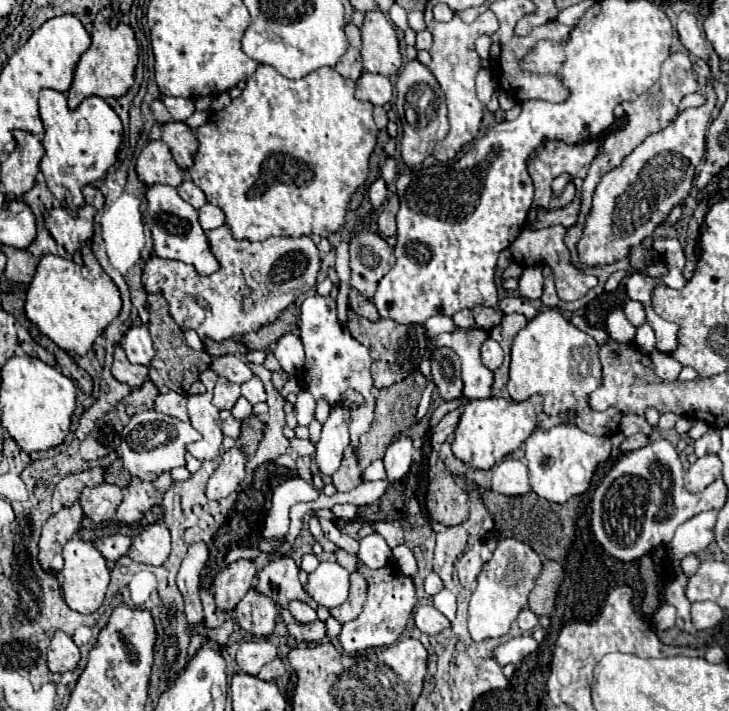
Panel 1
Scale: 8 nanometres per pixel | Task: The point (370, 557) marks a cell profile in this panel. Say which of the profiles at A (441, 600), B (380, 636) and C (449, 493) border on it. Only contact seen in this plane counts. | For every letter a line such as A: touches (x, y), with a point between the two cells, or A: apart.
A: apart
B: touches (374, 568)
C: apart

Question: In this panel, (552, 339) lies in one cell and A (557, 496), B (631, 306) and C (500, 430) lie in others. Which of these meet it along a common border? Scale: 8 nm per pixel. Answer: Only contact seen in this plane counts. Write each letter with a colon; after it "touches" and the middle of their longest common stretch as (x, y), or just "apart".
A: touches (587, 432)
B: apart
C: touches (527, 398)

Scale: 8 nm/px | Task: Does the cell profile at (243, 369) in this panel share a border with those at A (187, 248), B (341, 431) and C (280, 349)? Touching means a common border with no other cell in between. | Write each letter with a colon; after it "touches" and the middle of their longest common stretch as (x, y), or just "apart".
A: apart
B: apart
C: apart

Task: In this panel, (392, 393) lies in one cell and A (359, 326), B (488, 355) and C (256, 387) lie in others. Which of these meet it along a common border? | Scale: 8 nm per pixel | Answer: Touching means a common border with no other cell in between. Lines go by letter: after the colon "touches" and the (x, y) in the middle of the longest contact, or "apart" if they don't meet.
A: touches (398, 381)
B: apart
C: apart

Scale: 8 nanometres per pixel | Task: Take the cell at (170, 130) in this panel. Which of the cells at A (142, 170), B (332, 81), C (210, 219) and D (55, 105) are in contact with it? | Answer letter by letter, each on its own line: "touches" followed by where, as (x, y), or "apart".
A: touches (172, 155)
B: touches (196, 149)
C: apart
D: apart

